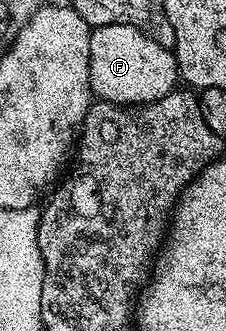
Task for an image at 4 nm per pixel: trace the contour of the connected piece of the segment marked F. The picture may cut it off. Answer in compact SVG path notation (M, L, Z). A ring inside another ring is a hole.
M131 25L92 28L89 89L100 102L136 105L167 97L178 86L176 54Z

